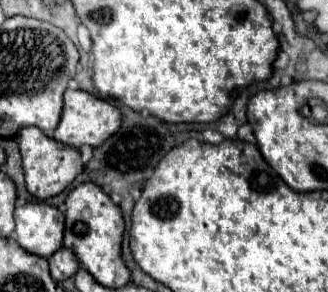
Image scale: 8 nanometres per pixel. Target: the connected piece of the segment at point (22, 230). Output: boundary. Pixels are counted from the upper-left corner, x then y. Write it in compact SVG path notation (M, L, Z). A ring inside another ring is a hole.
M26 203L16 207L16 241L34 255L50 257L62 247L64 213L48 203Z

